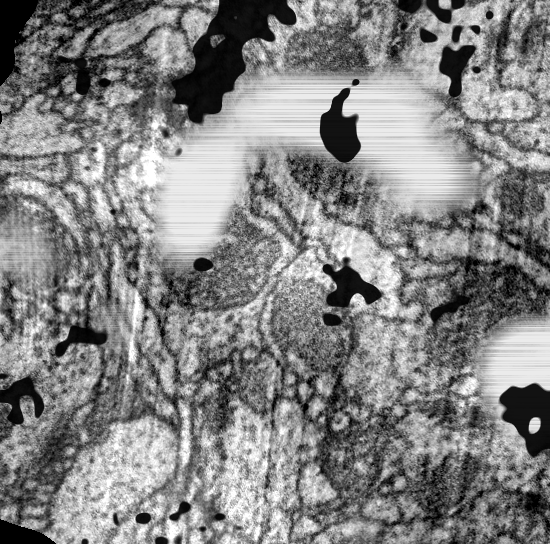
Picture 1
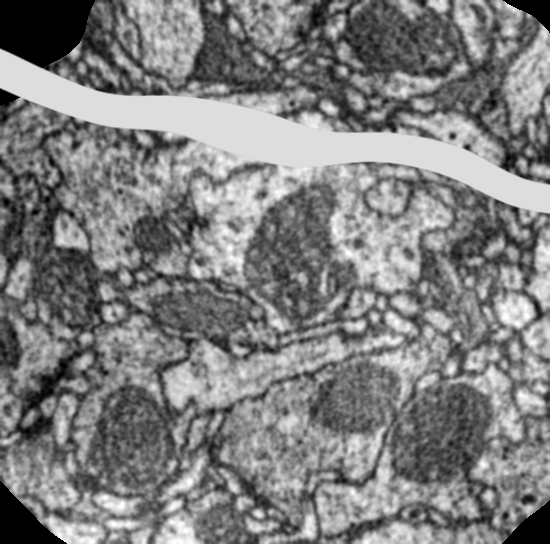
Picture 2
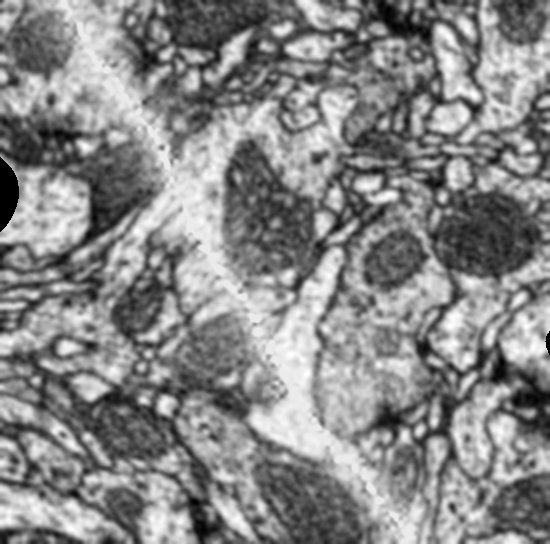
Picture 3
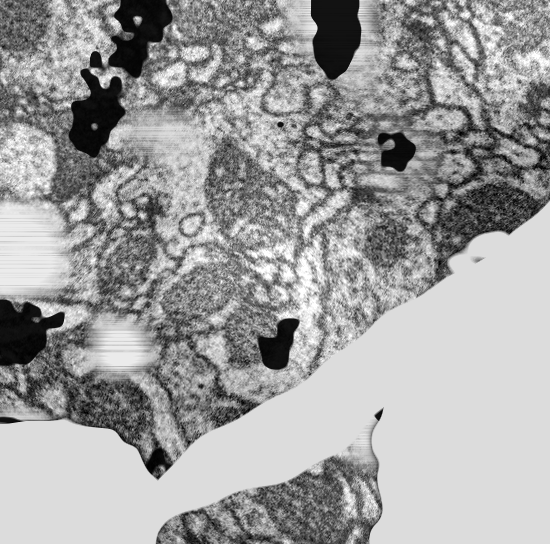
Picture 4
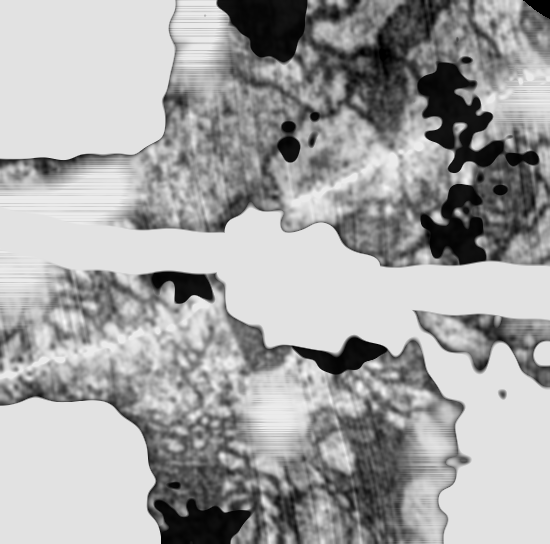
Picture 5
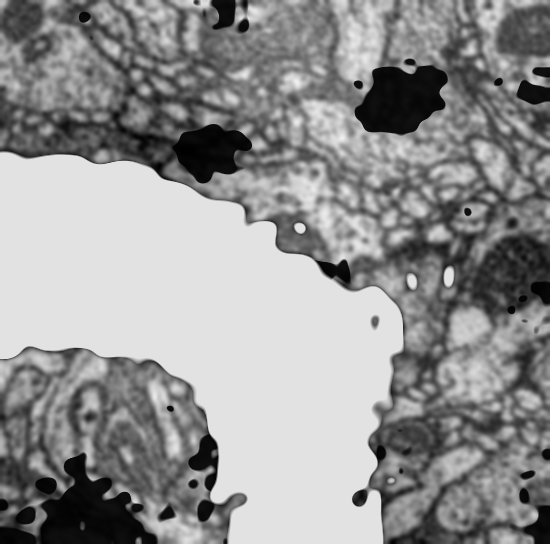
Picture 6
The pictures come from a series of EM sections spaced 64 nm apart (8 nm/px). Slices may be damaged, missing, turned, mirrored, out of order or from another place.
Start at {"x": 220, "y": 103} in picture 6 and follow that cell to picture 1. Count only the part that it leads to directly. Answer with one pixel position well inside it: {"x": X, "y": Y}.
{"x": 75, "y": 274}

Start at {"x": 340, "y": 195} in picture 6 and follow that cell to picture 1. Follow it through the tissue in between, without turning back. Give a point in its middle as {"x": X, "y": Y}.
{"x": 268, "y": 207}

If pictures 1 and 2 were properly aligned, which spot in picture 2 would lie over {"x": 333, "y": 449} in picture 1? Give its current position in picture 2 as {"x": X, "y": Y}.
{"x": 86, "y": 270}

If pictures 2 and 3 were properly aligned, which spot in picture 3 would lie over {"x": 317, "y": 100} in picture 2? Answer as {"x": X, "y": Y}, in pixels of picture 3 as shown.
{"x": 202, "y": 104}

